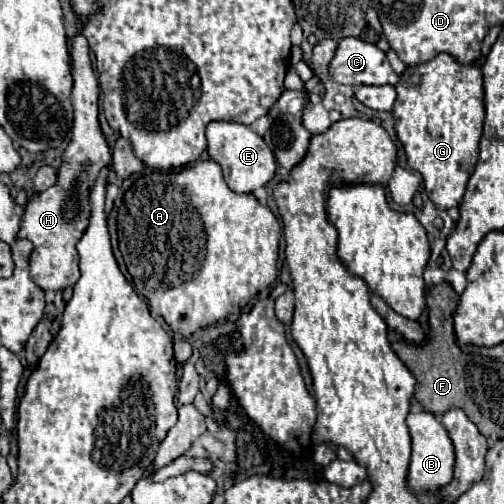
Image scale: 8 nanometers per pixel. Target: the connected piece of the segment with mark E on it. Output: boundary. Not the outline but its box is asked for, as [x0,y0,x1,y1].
[205,121,275,193]

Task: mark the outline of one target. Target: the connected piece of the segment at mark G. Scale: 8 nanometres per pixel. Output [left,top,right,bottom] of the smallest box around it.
[391,55,485,209]

